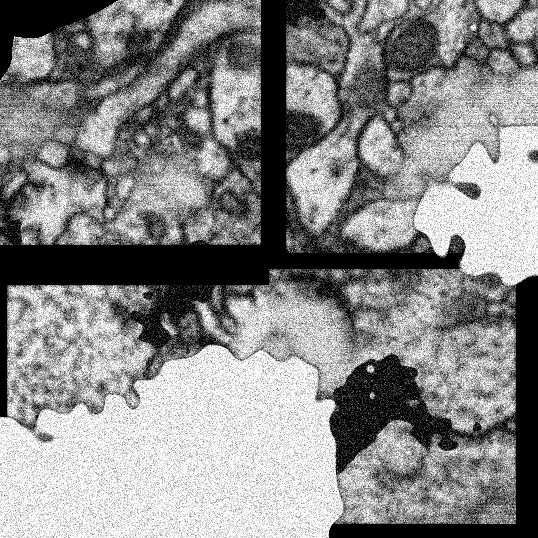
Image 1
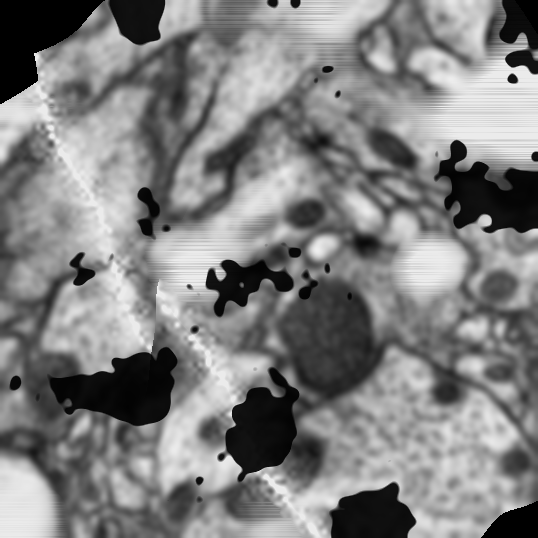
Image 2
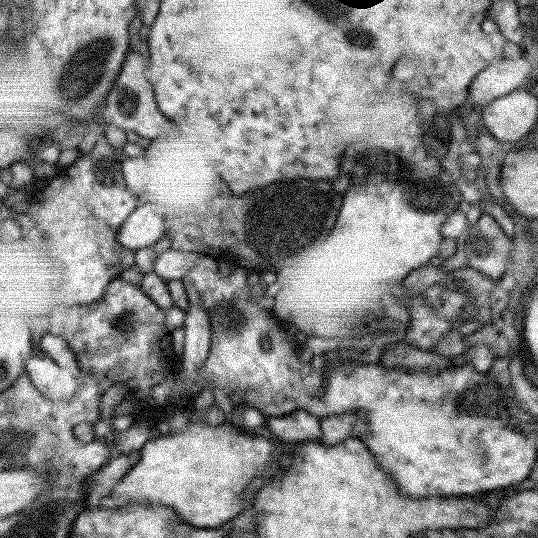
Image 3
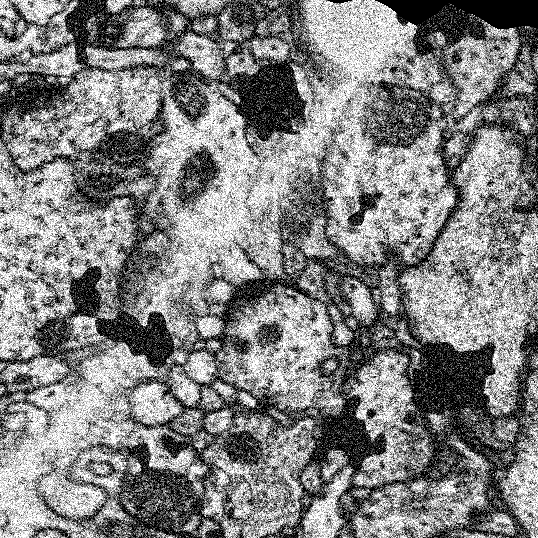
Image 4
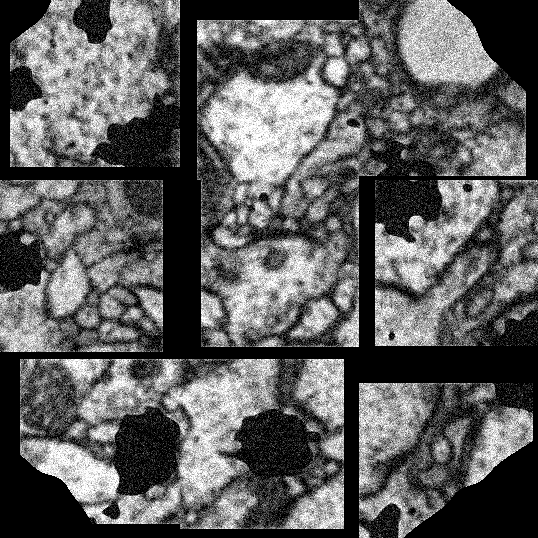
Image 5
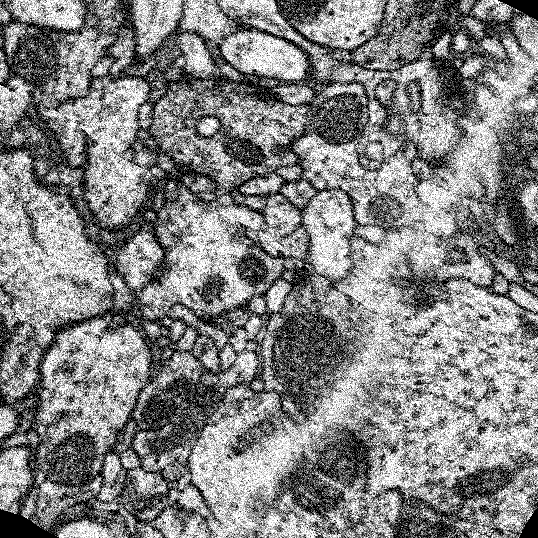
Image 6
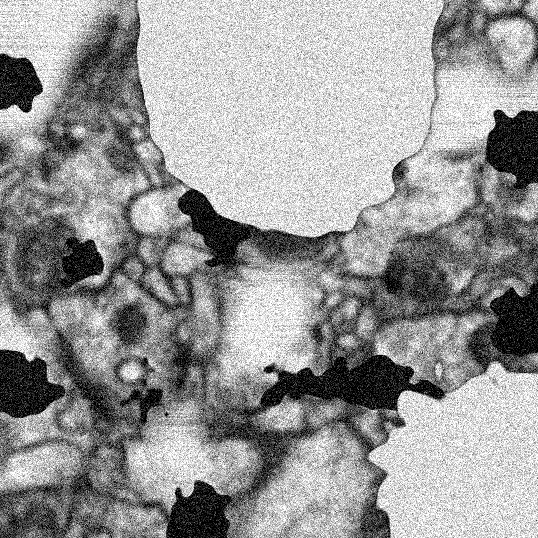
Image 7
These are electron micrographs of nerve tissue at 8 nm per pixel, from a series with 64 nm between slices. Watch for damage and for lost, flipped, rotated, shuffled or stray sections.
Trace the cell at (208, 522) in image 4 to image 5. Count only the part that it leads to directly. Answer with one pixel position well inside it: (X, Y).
(77, 430)

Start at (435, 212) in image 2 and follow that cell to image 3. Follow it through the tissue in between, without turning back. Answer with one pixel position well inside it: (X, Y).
(146, 257)

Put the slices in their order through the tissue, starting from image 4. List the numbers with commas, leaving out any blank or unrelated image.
4, 1, 2, 6, 7, 5, 3

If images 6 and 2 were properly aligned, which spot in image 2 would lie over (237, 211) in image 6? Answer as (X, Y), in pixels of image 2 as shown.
(357, 190)

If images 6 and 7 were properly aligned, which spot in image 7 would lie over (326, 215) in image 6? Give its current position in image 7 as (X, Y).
(160, 218)

